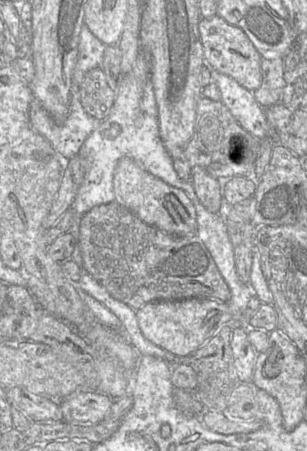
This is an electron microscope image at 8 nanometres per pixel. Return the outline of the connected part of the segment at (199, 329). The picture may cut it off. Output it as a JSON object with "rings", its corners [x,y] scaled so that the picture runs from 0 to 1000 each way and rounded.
{"rings":[[[671,661],[492,670],[446,687],[443,696],[469,747],[577,789],[625,785],[723,723],[762,714],[739,672]]]}

